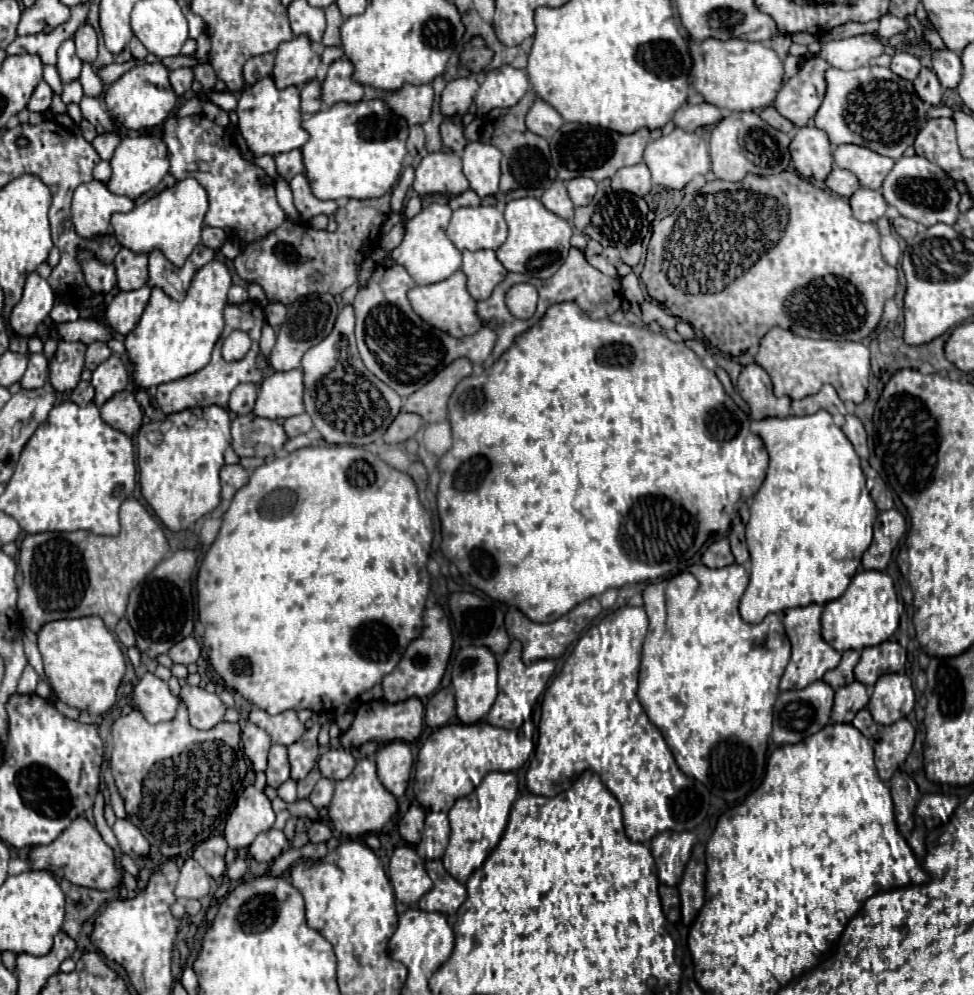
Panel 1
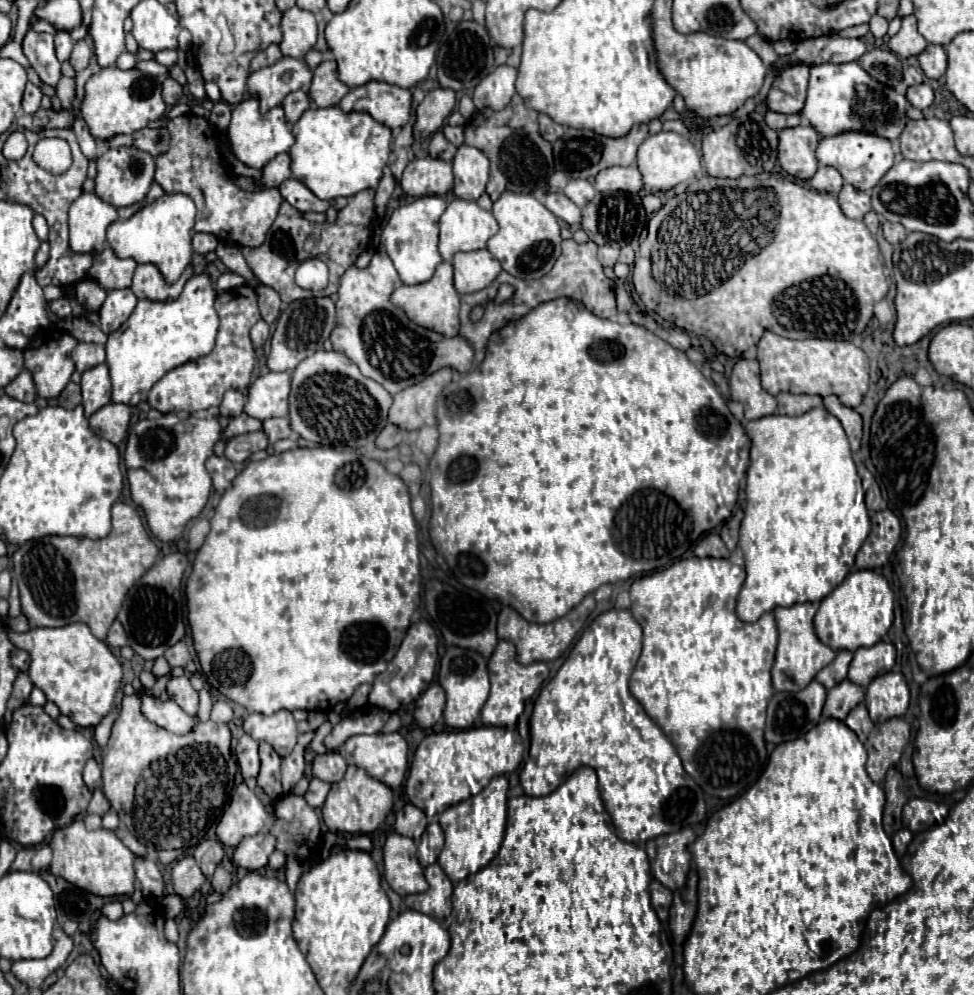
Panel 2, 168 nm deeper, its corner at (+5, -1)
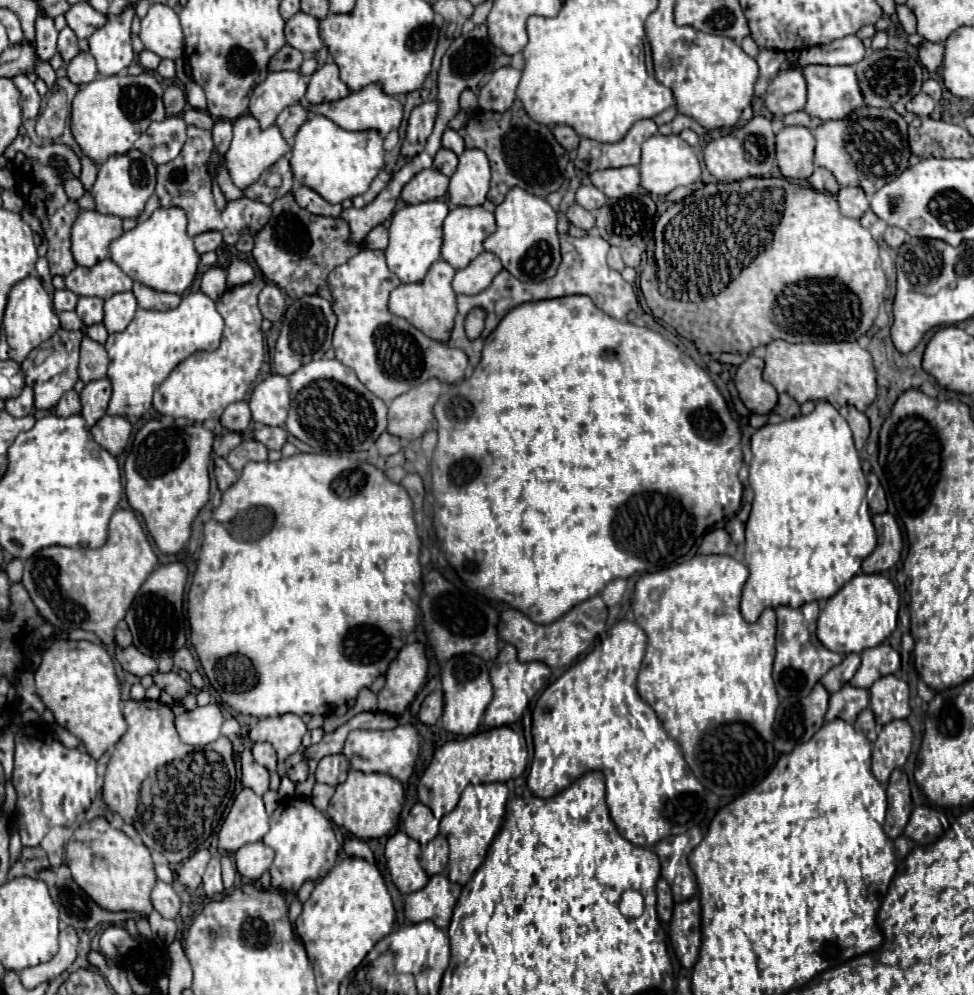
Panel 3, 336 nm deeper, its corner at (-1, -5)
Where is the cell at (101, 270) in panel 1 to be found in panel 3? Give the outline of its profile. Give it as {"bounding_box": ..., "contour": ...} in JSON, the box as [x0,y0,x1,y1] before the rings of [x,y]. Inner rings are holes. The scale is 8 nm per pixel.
{"bounding_box":[76,296,104,326],"contour":[[[80,296],[76,314],[82,318],[86,326],[98,324],[104,318],[104,300],[102,298],[90,298],[90,296]]]}

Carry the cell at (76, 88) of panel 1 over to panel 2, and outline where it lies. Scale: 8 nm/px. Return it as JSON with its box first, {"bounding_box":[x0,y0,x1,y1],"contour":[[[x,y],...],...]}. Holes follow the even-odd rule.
{"bounding_box":[22,30,62,86],"contour":[[[30,30],[24,36],[22,50],[24,50],[24,56],[28,58],[30,66],[40,76],[40,80],[50,86],[56,86],[62,74],[60,74],[60,62],[54,54],[54,36],[46,34],[46,32]]]}

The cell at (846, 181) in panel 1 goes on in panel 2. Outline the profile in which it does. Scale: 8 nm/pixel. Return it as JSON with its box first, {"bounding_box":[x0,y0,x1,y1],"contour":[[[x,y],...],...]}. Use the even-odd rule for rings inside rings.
{"bounding_box":[810,166,844,194],"contour":[[[820,166],[818,172],[810,178],[810,184],[814,190],[820,190],[820,192],[828,192],[828,194],[838,194],[844,180],[840,176],[838,170],[830,168],[830,166]]]}

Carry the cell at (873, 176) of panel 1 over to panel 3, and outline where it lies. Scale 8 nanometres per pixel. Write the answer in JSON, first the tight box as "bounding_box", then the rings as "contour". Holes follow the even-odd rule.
{"bounding_box":[814,106,910,196],"contour":[[[864,106],[860,112],[852,112],[852,116],[844,120],[824,122],[816,128],[814,164],[830,170],[840,186],[860,186],[872,196],[908,168],[910,148],[906,128],[906,118],[892,108]]]}

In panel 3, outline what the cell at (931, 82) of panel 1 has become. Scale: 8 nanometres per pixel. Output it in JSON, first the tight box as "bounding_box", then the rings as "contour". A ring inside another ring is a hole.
{"bounding_box":[906,92,936,116],"contour":[[[920,92],[918,96],[914,96],[914,98],[906,104],[906,110],[912,112],[912,114],[916,114],[916,116],[928,116],[928,114],[932,114],[934,106],[936,106],[934,100],[932,100],[928,94]]]}

